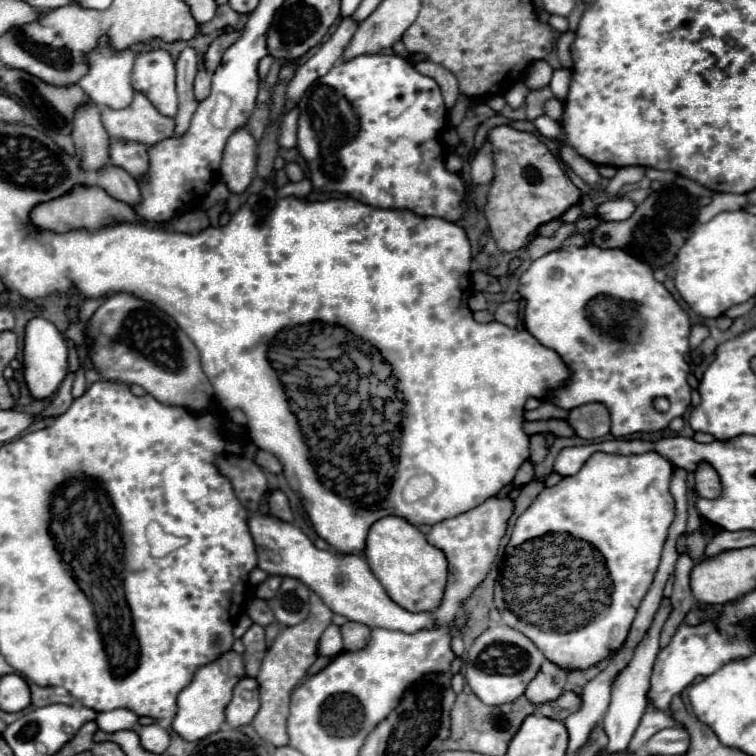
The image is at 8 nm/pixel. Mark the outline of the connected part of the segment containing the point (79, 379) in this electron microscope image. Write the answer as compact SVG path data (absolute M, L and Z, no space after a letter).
M81 366L81 370L75 373L75 380L72 387L72 395L75 399L81 397L86 391L85 371L86 369Z

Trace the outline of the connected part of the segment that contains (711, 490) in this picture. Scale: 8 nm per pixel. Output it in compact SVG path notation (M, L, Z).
M699 464L699 468L695 470L695 488L699 496L709 498L709 500L715 500L721 496L719 476L709 464Z

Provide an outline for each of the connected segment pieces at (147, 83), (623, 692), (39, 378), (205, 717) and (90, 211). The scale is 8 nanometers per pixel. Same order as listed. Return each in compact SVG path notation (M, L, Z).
M165 50L139 54L133 66L133 88L145 94L153 106L165 114L175 116L177 92L175 92L175 64Z
M663 598L657 614L655 614L655 620L649 628L649 632L645 634L645 638L641 640L641 644L637 646L635 650L635 656L633 660L629 662L629 666L617 676L615 684L613 684L613 694L611 694L611 704L609 704L609 710L603 718L603 728L609 736L609 744L607 744L607 750L609 752L623 752L627 750L643 714L645 714L645 708L647 708L647 692L649 692L649 680L651 680L651 668L653 668L653 662L657 658L657 652L659 652L659 634L661 634L661 628L665 624L665 620L669 618L673 606L671 606L671 600L669 598Z
M35 316L27 322L23 366L25 366L25 384L27 384L29 396L33 400L49 398L67 376L67 370L69 370L69 366L67 366L67 344L65 344L61 332L49 320L45 320L41 316Z
M225 652L215 662L201 666L189 686L185 686L177 696L177 716L173 720L173 730L185 740L201 740L221 728L225 722L225 708L233 696L235 684L245 678L245 658L237 652Z
M81 184L81 186L73 186L73 190L69 190L65 196L53 198L49 202L41 202L37 204L31 214L29 214L29 222L37 228L37 230L49 230L49 232L57 232L57 234L65 234L71 230L101 230L105 226L113 226L113 224L145 224L143 218L137 216L137 212L127 206L125 202L113 200L103 188L91 186L91 184Z

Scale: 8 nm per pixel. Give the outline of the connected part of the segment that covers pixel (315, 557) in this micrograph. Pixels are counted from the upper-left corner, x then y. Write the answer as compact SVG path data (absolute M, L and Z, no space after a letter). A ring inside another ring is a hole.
M253 514L249 518L249 530L257 548L259 568L269 576L289 576L301 580L313 592L325 600L325 604L335 612L345 616L347 620L361 622L369 628L389 628L401 632L417 632L423 628L431 628L433 620L427 612L407 612L399 604L395 604L381 582L371 572L369 564L361 554L335 554L327 550L317 550L313 542L293 524L281 522L271 516Z

